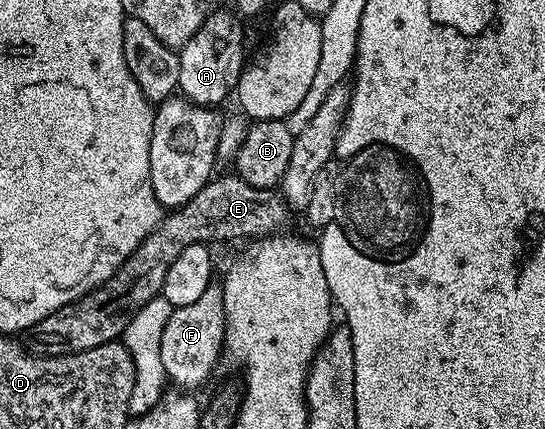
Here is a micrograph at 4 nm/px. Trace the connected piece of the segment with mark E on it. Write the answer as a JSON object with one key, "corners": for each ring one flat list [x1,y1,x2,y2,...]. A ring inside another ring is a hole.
{"corners":[[235,175,213,176,192,201,165,216,109,281,58,307,58,311,46,315,46,319,27,329,27,344,45,357,61,357,78,351,90,351,90,347,102,347,102,343,119,341,129,332,132,316,146,303,163,294,166,271,170,271,170,263,174,263,174,259,186,247,212,241,236,241,239,237,264,239,275,234,279,230,276,228,288,216,290,210,279,192,250,187,250,183]]}

